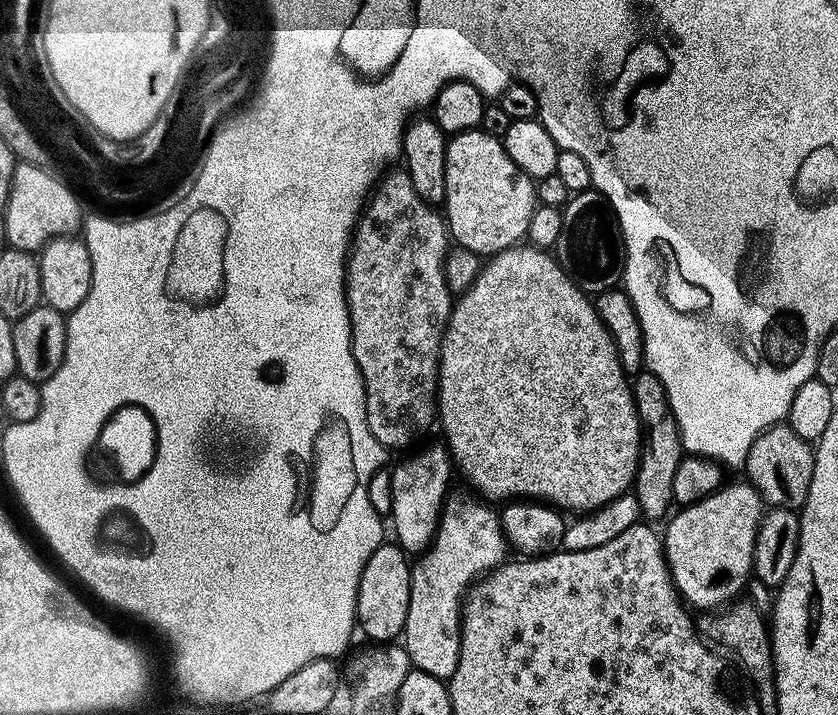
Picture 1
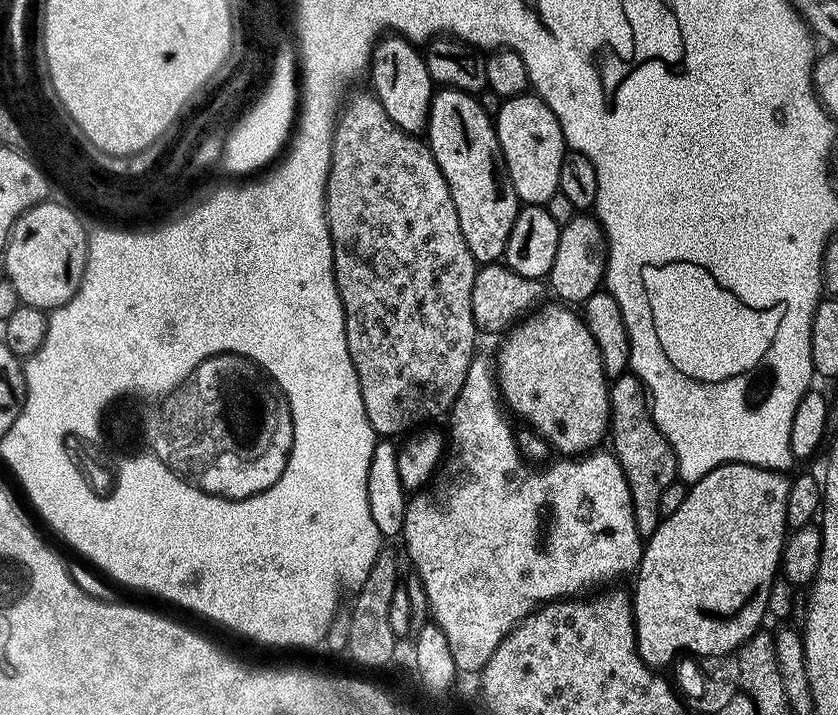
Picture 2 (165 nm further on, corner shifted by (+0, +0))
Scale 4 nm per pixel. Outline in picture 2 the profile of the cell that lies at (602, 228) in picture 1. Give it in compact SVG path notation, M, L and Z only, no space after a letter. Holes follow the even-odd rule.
M577 214L560 229L558 251L554 253L554 266L550 266L546 277L547 287L557 301L568 306L583 306L596 292L601 291L604 284L604 271L608 268L608 240L604 237L604 227L592 214Z

